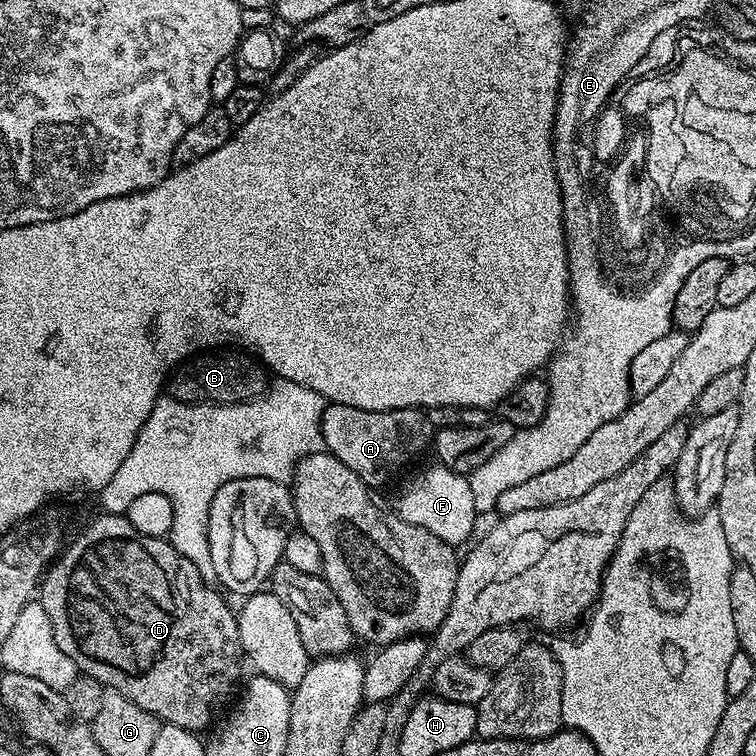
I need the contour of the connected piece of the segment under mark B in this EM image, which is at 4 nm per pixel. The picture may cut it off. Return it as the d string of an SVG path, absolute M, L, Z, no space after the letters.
M232 346L213 348L189 356L169 375L167 395L187 404L243 404L264 395L269 387L269 373L255 356Z

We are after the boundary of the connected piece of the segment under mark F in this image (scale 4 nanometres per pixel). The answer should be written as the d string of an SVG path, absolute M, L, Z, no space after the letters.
M443 466L435 467L424 468L417 476L409 478L408 485L396 500L394 511L406 522L430 530L430 534L442 538L442 542L460 546L468 535L473 535L476 527L478 513L474 506L474 494L470 494L470 482L465 473Z

